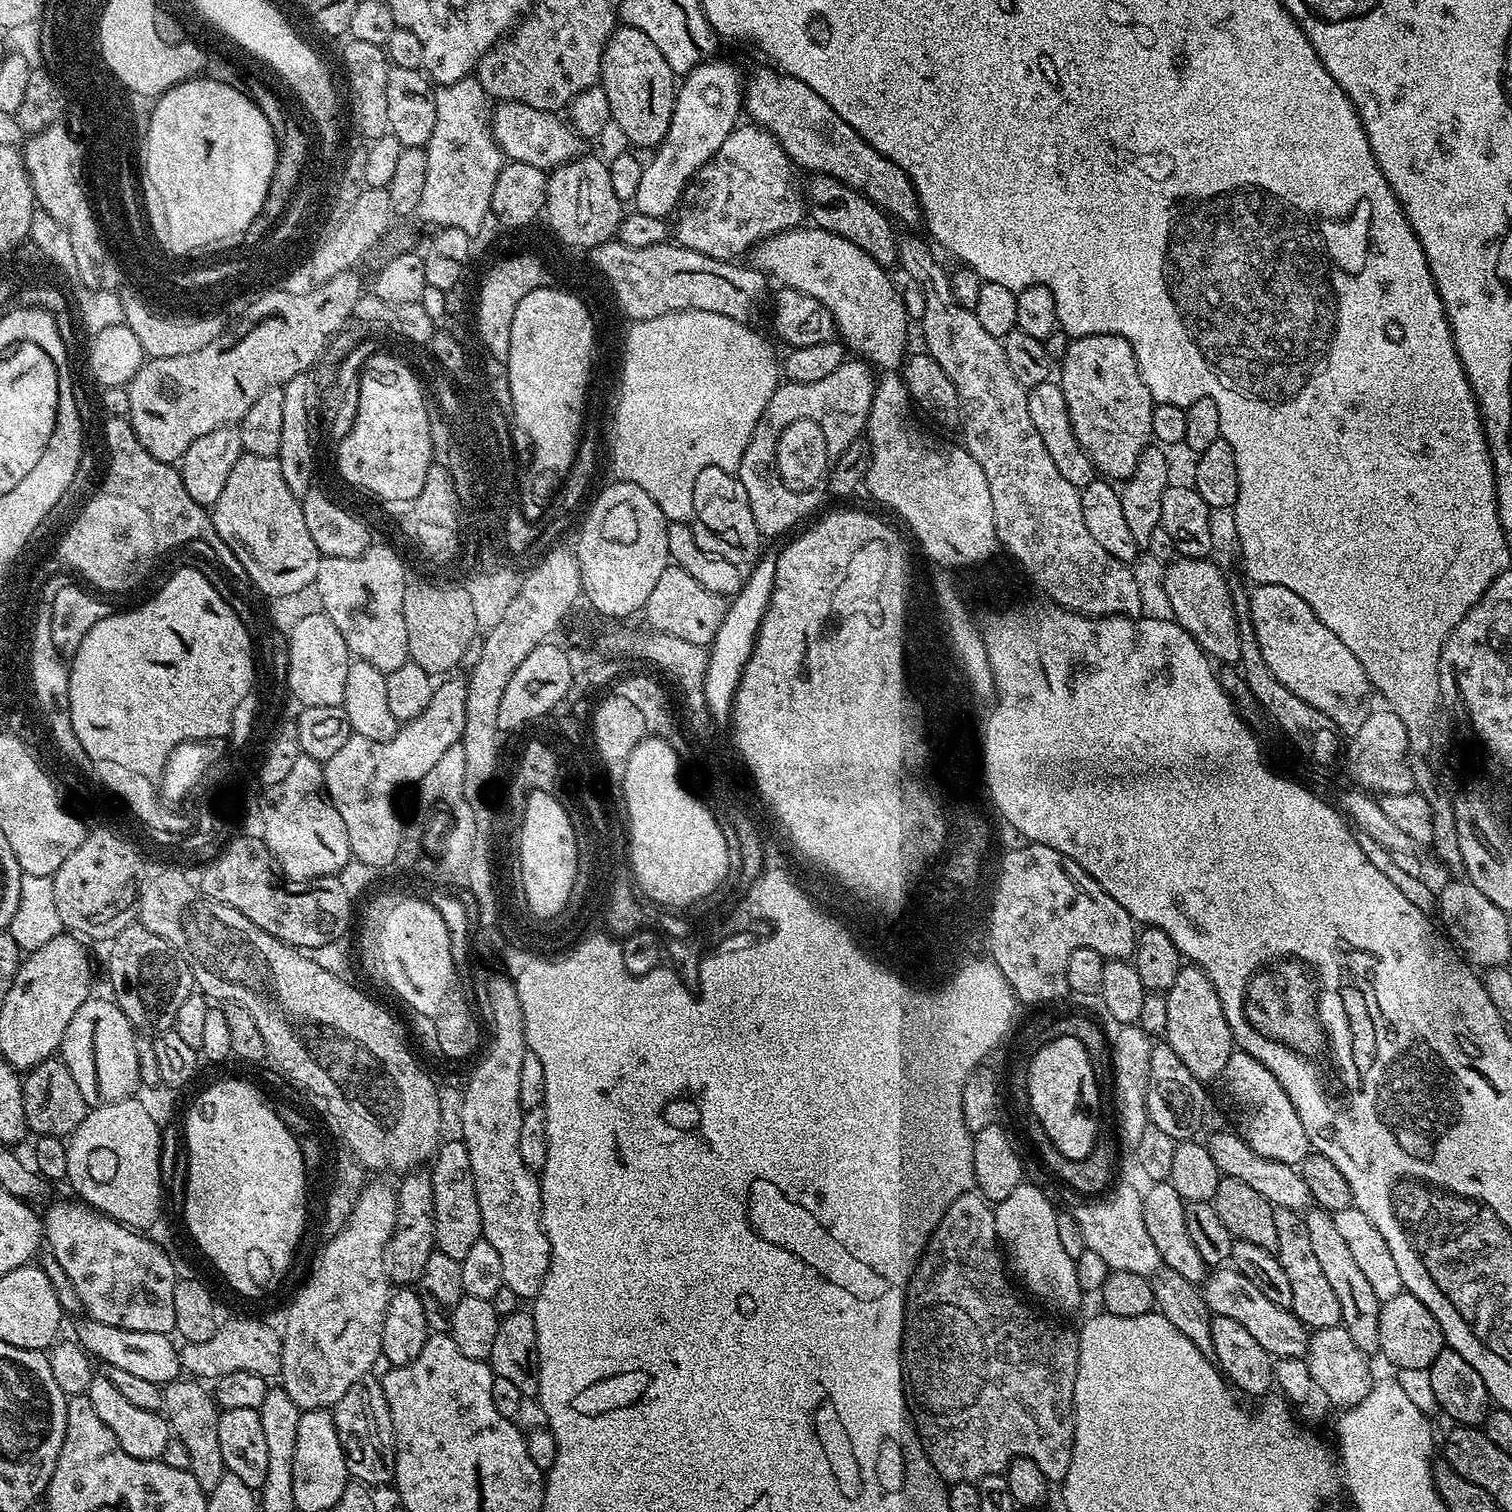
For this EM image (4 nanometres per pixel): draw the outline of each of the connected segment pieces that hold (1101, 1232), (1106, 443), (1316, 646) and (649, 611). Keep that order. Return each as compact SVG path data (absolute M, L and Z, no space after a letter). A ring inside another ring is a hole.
M1125 1153L1118 1162L1118 1171L1113 1186L1095 1200L1085 1201L1073 1207L1072 1213L1081 1227L1085 1249L1101 1255L1109 1271L1129 1271L1152 1277L1162 1267L1161 1255L1155 1249L1154 1242L1146 1231L1145 1219L1142 1218L1142 1206L1146 1194L1156 1181L1139 1165L1133 1153ZM1124 1155L1126 1155L1124 1157Z
M1077 336L1069 343L1058 368L1058 383L1062 390L1062 398L1066 400L1066 410L1070 414L1074 438L1078 438L1082 450L1086 450L1101 477L1112 482L1126 481L1137 465L1139 455L1144 448L1149 447L1153 439L1151 414L1154 401L1150 390L1146 390L1146 382L1142 382L1140 377L1132 344L1121 336Z
M1257 584L1250 592L1250 617L1253 618L1254 634L1257 635L1257 644L1269 667L1269 674L1278 680L1291 694L1296 694L1302 701L1308 703L1315 710L1321 711L1337 733L1345 737L1353 736L1361 729L1370 711L1368 699L1374 696L1374 689L1362 662L1354 658L1350 646L1346 646L1334 634L1334 630L1318 619L1312 607L1294 590L1286 590L1286 586L1273 584Z
M669 563L668 568L662 570L662 575L658 577L642 612L643 615L648 615L649 629L682 638L686 642L708 646L727 614L728 605L729 601L725 597L710 594L710 590L698 586L698 582L694 582L694 578L686 574L686 570L682 570L677 564Z

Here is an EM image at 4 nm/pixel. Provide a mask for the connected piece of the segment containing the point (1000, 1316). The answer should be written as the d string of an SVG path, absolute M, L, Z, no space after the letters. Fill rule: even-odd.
M973 1190L964 1192L955 1200L946 1210L946 1214L942 1214L942 1218L938 1222L938 1226L932 1232L932 1237L928 1240L924 1253L920 1255L920 1260L916 1263L916 1268L912 1271L912 1279L908 1282L908 1295L904 1297L904 1341L900 1344L900 1362L904 1365L904 1398L909 1405L914 1406L910 1412L910 1419L916 1429L916 1434L920 1438L920 1445L924 1448L924 1452L928 1455L928 1460L932 1463L932 1469L944 1482L977 1482L986 1478L992 1473L1003 1473L1007 1469L1011 1460L1022 1458L1030 1458L1038 1465L1038 1470L1042 1470L1044 1477L1050 1482L1063 1482L1066 1478L1066 1470L1070 1470L1070 1462L1072 1461L1072 1435L1076 1429L1074 1423L1074 1413L1072 1411L1072 1399L1074 1398L1074 1382L1076 1381L1076 1367L1078 1366L1078 1354L1080 1346L1075 1335L1072 1336L1064 1328L1055 1328L1048 1320L1043 1320L1040 1316L1035 1316L1022 1301L1016 1297L1016 1292L1012 1289L1013 1281L1008 1281L1009 1273L1006 1271L1006 1260L1002 1255L1002 1249L996 1239L996 1213L993 1205L985 1200L979 1192Z

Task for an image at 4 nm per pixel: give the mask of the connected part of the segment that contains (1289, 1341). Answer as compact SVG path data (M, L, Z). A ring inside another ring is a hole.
M1220 1266L1207 1273L1202 1284L1204 1301L1213 1316L1234 1318L1262 1345L1273 1358L1304 1358L1308 1354L1310 1332L1295 1313L1282 1306L1274 1306L1254 1287L1254 1282L1242 1278L1231 1266Z

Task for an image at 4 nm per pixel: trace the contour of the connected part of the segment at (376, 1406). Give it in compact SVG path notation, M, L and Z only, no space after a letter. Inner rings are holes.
M369 1374L358 1378L331 1409L334 1426L338 1430L338 1442L346 1457L349 1477L365 1486L393 1483L396 1474L396 1442L392 1431L390 1406L386 1406L386 1394L380 1380Z

